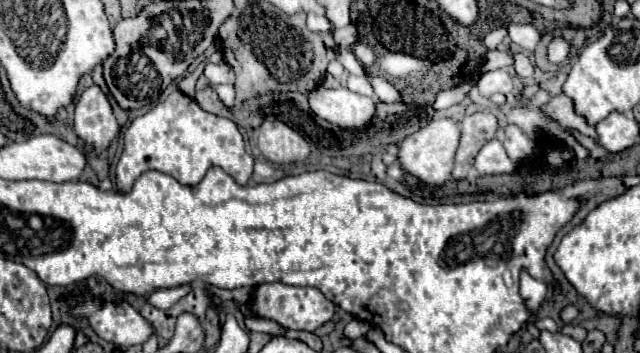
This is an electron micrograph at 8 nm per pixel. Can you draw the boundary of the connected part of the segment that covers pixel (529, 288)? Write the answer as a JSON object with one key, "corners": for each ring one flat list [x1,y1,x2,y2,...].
{"corners":[[528,273,520,275,520,295,524,297,528,307,532,307,536,311,536,307,540,307,544,303,546,293,548,293,548,287,544,281,534,279]]}

